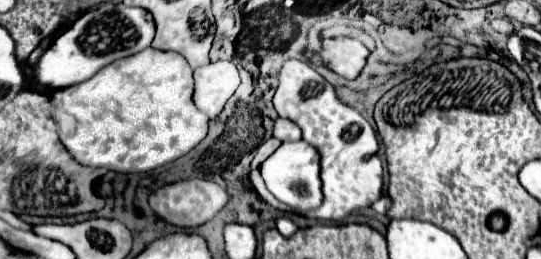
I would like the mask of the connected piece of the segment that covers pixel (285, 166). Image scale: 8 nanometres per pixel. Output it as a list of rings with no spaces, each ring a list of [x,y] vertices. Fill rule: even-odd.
[[[286,141],[282,143],[260,167],[262,179],[268,187],[268,191],[282,203],[286,203],[292,209],[308,211],[316,209],[322,203],[322,189],[320,189],[320,155],[318,151],[306,143],[300,141]]]

